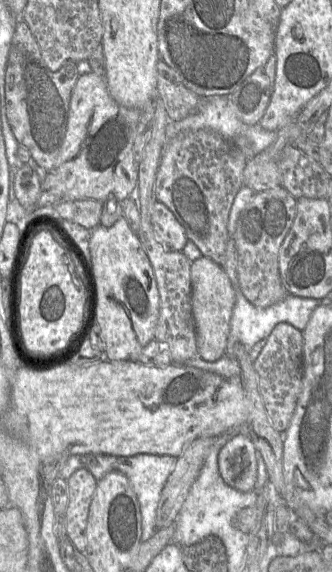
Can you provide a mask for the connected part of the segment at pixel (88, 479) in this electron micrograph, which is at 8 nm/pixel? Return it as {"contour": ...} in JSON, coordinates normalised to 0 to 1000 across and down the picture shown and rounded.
{"contour":[[[256,818],[235,820],[202,837],[208,878],[193,897],[199,935],[247,967],[262,956],[265,899],[292,844],[292,837]]]}

